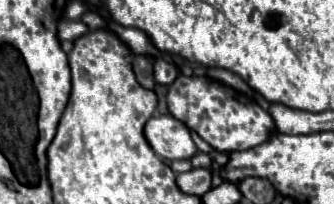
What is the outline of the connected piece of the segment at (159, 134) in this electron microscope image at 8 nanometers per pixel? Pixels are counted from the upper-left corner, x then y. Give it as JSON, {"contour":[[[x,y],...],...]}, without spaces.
{"contour":[[[171,113],[153,115],[145,123],[145,139],[159,157],[169,161],[191,159],[197,151],[189,129]]]}

